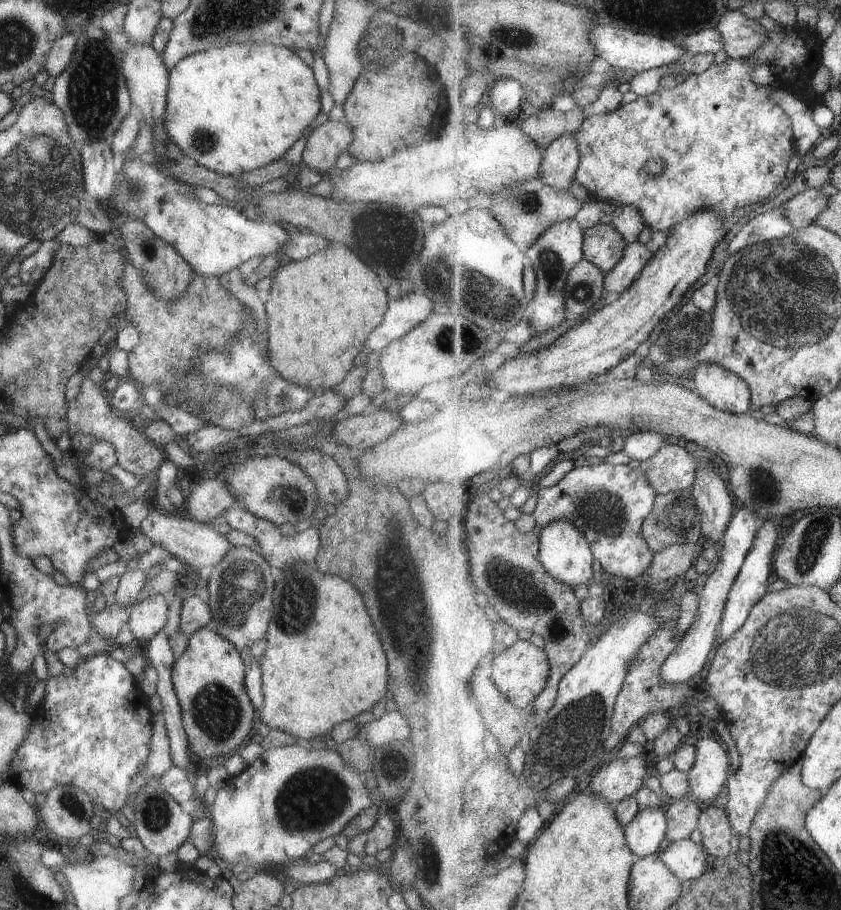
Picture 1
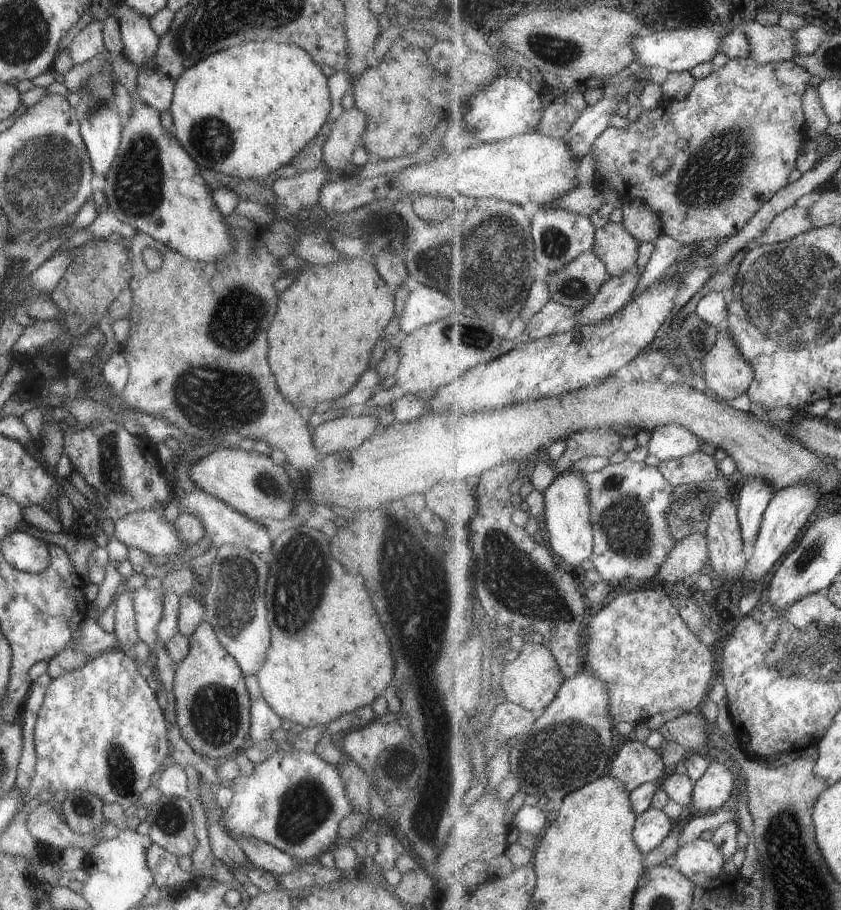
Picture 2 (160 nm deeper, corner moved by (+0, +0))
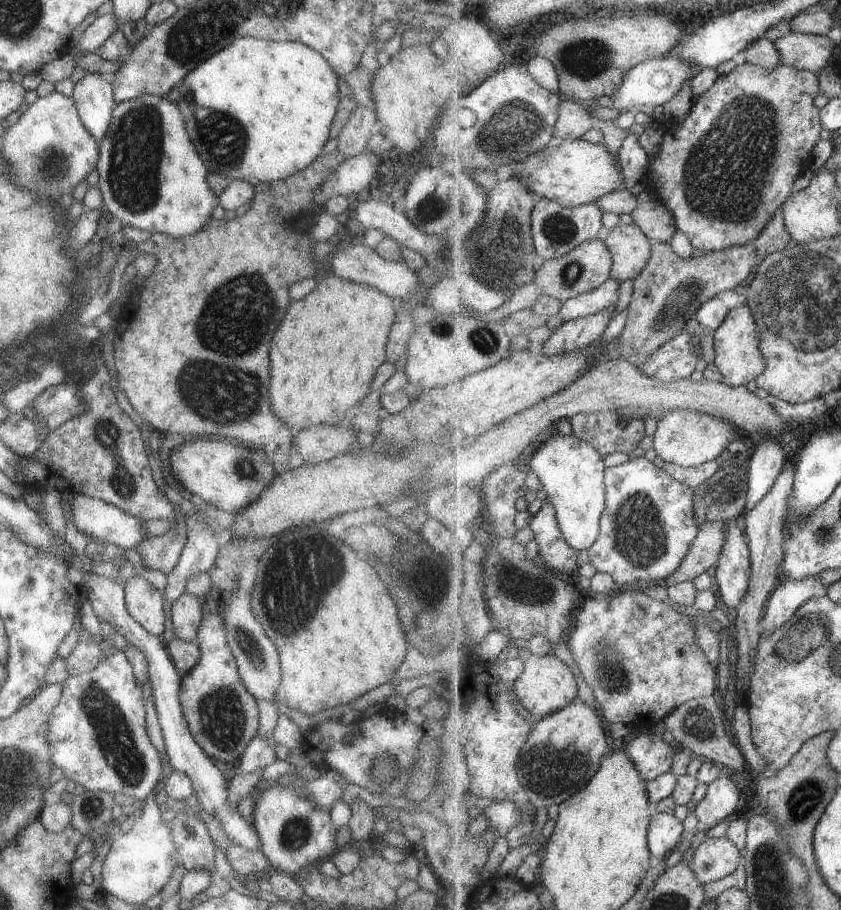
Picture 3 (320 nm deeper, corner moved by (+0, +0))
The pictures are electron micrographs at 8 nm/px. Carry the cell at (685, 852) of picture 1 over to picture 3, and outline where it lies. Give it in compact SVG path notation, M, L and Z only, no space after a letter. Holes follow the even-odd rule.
M726 836L705 838L688 863L701 884L706 885L733 874L741 864L741 856L743 853Z

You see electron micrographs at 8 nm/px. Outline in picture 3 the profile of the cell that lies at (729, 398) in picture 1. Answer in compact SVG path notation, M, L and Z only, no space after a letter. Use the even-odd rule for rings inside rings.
M745 302L739 308L730 310L723 325L715 332L715 365L723 377L722 382L735 388L745 386L750 380L756 380L765 372L765 356L761 352L761 336L751 308Z

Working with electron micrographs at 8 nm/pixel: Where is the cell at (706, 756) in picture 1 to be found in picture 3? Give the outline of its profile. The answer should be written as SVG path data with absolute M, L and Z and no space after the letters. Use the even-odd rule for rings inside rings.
M724 771L715 782L708 785L706 795L696 804L694 814L699 827L710 829L723 821L731 820L733 814L739 811L740 796L735 782Z

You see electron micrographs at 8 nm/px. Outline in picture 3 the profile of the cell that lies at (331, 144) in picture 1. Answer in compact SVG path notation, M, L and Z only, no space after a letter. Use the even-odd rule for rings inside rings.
M357 105L337 133L336 151L345 159L365 149L377 127L376 114L370 106Z

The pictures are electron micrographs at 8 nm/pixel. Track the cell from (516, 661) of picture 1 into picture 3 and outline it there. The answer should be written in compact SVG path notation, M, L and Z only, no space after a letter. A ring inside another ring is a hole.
M552 653L545 654L545 656L533 654L524 663L525 669L512 686L512 690L518 701L536 720L567 708L577 698L579 692L577 692L575 674L559 656Z

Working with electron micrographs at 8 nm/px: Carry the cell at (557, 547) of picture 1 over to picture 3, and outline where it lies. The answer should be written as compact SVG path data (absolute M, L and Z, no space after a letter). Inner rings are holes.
M555 434L536 446L536 453L530 460L530 469L538 476L550 503L557 510L557 522L563 538L577 552L588 550L601 534L601 518L606 508L606 484L604 456L601 456L589 442L575 434Z

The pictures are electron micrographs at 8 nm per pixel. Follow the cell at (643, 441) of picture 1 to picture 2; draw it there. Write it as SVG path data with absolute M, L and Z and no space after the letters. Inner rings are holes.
M671 424L659 426L651 433L648 441L648 454L651 454L660 461L674 460L700 452L703 440L691 433L685 426Z

